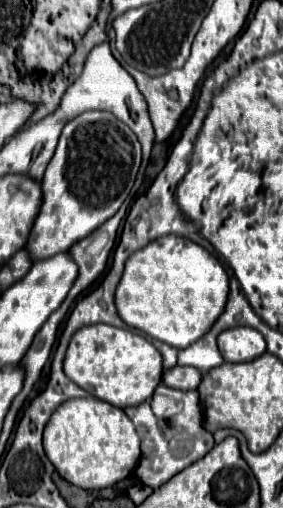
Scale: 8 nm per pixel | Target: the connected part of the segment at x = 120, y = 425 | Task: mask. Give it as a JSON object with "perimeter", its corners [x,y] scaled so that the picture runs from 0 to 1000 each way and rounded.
{"perimeter":[[[332,780],[233,787],[155,846],[155,886],[212,937],[297,965],[367,965],[452,941],[495,906],[495,858],[438,807]]]}

